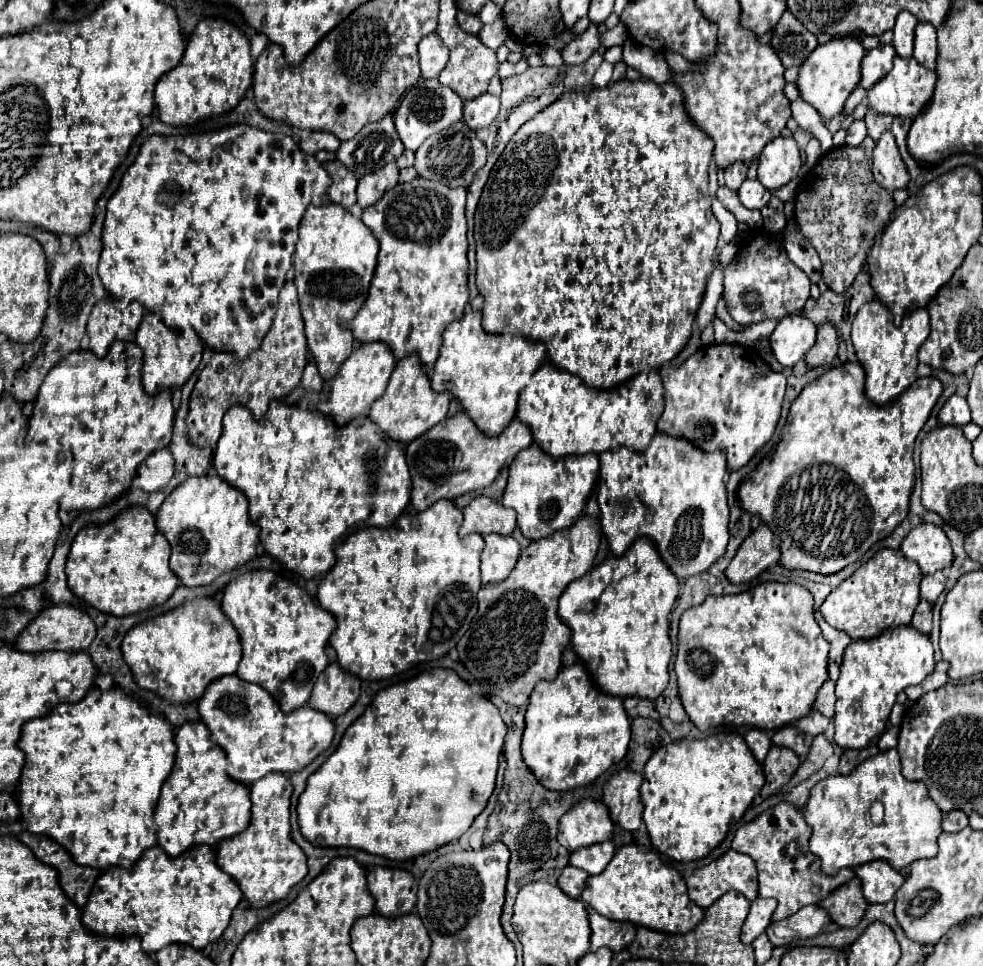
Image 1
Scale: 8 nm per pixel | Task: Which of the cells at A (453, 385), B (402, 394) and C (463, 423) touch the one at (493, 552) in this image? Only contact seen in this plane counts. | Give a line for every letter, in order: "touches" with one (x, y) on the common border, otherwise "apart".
A: apart
B: apart
C: apart

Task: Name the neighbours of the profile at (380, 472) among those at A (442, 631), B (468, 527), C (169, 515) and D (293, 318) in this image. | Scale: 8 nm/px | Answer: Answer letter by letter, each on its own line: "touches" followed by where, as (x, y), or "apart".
A: touches (373, 526)
B: apart
C: touches (247, 504)
D: touches (248, 411)

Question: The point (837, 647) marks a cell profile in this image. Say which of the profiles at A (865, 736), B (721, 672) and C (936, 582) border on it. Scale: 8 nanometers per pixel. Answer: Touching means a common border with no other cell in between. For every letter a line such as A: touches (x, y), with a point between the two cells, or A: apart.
A: touches (842, 660)
B: touches (829, 647)
C: apart

